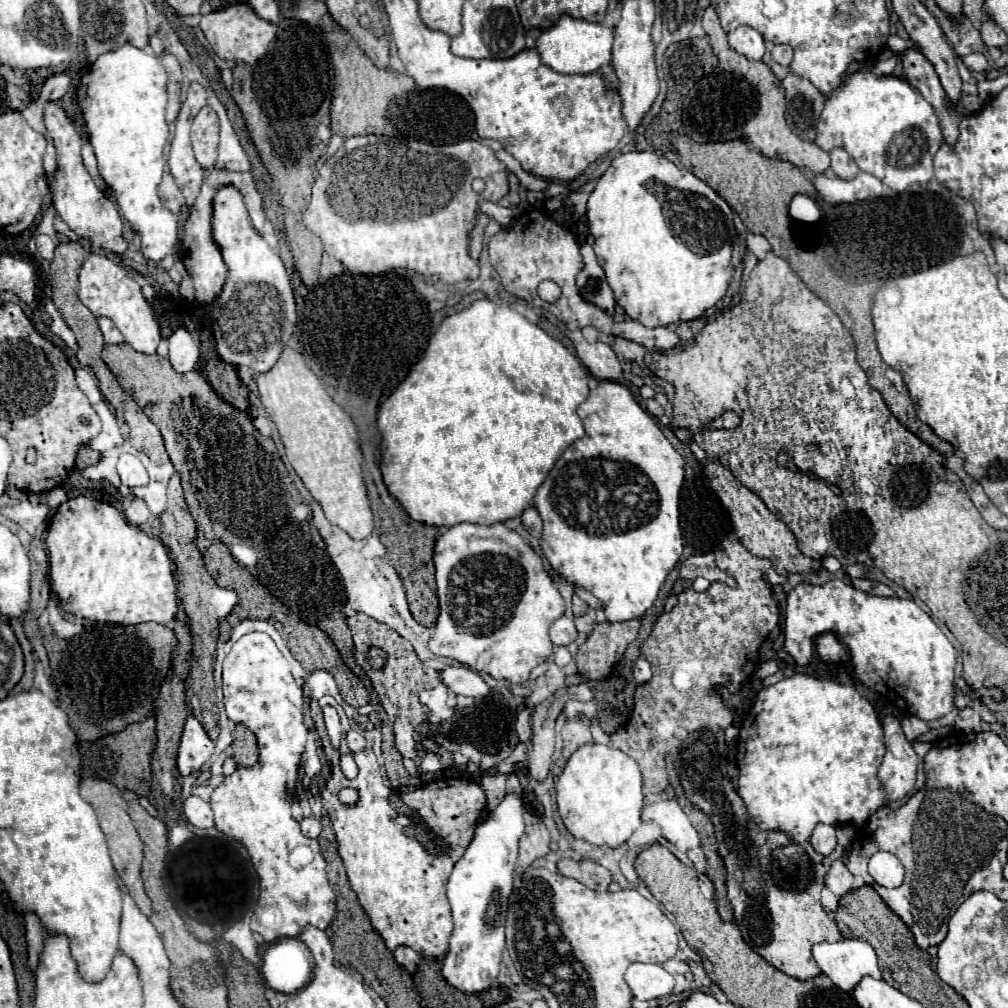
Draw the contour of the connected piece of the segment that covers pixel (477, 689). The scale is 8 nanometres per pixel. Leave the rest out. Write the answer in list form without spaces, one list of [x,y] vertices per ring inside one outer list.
[[[448,666],[440,672],[442,684],[446,684],[454,694],[486,698],[492,696],[492,688],[482,680],[482,676],[466,666]]]

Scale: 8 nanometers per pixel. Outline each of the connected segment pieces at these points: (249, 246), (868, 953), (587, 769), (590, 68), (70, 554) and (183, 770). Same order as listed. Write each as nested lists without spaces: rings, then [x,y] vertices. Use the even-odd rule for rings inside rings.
[[[234,186],[220,188],[212,208],[212,238],[228,268],[226,284],[212,302],[216,348],[222,360],[234,366],[244,364],[256,372],[266,372],[278,360],[296,324],[296,302],[290,276],[278,252],[254,230],[242,194]]]
[[[844,938],[840,942],[820,942],[812,948],[814,960],[838,988],[852,992],[864,976],[882,978],[876,952],[866,940]]]
[[[582,744],[568,758],[556,780],[558,812],[574,838],[618,848],[640,826],[642,774],[638,764],[610,744]]]
[[[562,14],[550,28],[542,30],[542,34],[536,40],[536,50],[542,62],[560,74],[592,74],[602,66],[610,64],[612,40],[612,28],[582,18],[574,18],[570,14]]]
[[[78,496],[60,504],[50,520],[46,536],[46,552],[50,564],[50,584],[52,592],[58,596],[62,610],[74,614],[76,618],[86,618],[92,622],[118,622],[118,624],[172,624],[178,614],[176,604],[176,584],[174,584],[174,562],[170,560],[168,548],[156,536],[130,526],[126,516],[114,506]]]
[[[188,716],[178,750],[180,774],[188,776],[198,772],[204,766],[204,762],[212,756],[212,752],[214,752],[214,742],[208,738],[204,726],[194,716]]]

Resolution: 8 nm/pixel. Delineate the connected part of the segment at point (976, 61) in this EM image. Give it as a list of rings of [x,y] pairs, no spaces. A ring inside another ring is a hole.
[[[972,52],[972,54],[968,54],[968,56],[961,57],[961,60],[970,70],[982,72],[988,80],[994,80],[994,78],[1000,76],[1000,72],[998,72],[996,68],[992,68],[992,66],[986,62],[984,54],[980,54],[980,52]]]

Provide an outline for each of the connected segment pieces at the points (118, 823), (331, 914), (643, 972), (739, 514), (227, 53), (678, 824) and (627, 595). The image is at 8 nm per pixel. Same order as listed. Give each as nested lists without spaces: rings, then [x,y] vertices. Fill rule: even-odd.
[[[84,778],[82,784],[80,784],[80,794],[82,798],[94,808],[98,820],[100,820],[100,828],[108,840],[108,848],[110,848],[110,856],[112,856],[112,862],[114,862],[114,868],[118,872],[118,878],[120,882],[130,890],[130,894],[134,896],[138,908],[150,916],[152,914],[152,904],[150,904],[150,898],[146,896],[144,892],[144,884],[142,884],[142,878],[140,878],[140,866],[142,866],[142,842],[138,838],[138,832],[134,828],[134,822],[130,820],[128,816],[128,806],[120,794],[120,790],[110,784],[110,782],[104,782],[104,780],[96,780],[96,778]]]
[[[250,632],[232,646],[230,654],[224,660],[222,688],[224,688],[224,706],[226,706],[228,718],[232,722],[240,722],[248,726],[258,740],[258,762],[250,768],[236,768],[236,772],[226,776],[214,788],[210,796],[216,830],[238,840],[248,850],[252,864],[260,876],[260,898],[252,916],[252,930],[262,934],[266,942],[274,942],[284,936],[298,936],[306,924],[312,924],[324,930],[334,920],[337,912],[334,886],[338,882],[338,876],[328,874],[328,862],[320,854],[318,840],[306,838],[300,832],[300,824],[292,818],[292,810],[290,810],[294,800],[294,782],[298,778],[298,764],[300,764],[300,756],[304,752],[306,738],[308,738],[308,728],[304,726],[304,715],[313,720],[314,728],[318,731],[316,727],[323,726],[316,726],[315,723],[318,719],[323,720],[322,713],[317,716],[319,715],[319,712],[316,713],[317,710],[311,711],[310,702],[313,696],[311,688],[305,686],[304,679],[302,688],[294,682],[286,658],[276,648],[274,640],[264,632]],[[298,846],[308,846],[312,850],[312,860],[304,866],[292,866],[288,862],[288,856]]]
[[[630,964],[626,970],[626,982],[632,996],[638,1000],[654,1000],[672,994],[674,978],[660,964]]]
[[[708,460],[704,464],[704,474],[710,474],[708,476],[708,484],[714,490],[714,494],[720,498],[720,502],[729,514],[735,534],[738,538],[742,538],[740,542],[746,546],[748,552],[752,552],[754,556],[760,556],[760,558],[770,558],[778,574],[820,570],[820,562],[800,554],[800,550],[796,546],[796,538],[788,530],[788,526],[780,518],[776,518],[754,492],[750,492],[746,486],[742,486],[732,476],[732,472],[728,468],[724,468],[716,460],[714,462]]]
[[[236,4],[236,6],[230,6],[226,10],[218,10],[218,12],[212,12],[208,16],[202,16],[200,28],[220,58],[234,60],[234,62],[242,60],[248,64],[262,58],[266,54],[270,42],[274,42],[274,38],[276,38],[276,26],[272,22],[258,18],[256,12],[248,4]]]
[[[676,800],[656,802],[644,810],[644,816],[652,818],[652,820],[660,820],[664,838],[668,842],[672,842],[678,850],[686,852],[690,848],[700,846],[698,832],[694,830],[694,826],[690,824],[688,816],[684,814],[684,810],[678,806]]]
[[[600,382],[594,390],[590,390],[588,398],[578,406],[578,416],[584,422],[586,434],[584,438],[576,440],[562,456],[560,460],[554,464],[554,468],[550,470],[548,478],[542,482],[542,486],[538,488],[536,496],[534,496],[534,506],[538,508],[542,520],[544,520],[544,532],[540,538],[540,548],[544,552],[544,556],[548,558],[548,562],[552,564],[554,570],[558,570],[568,582],[582,586],[586,590],[590,590],[596,598],[600,598],[604,602],[604,612],[608,622],[626,622],[632,618],[640,618],[656,600],[660,586],[664,584],[668,572],[674,568],[674,564],[678,562],[680,554],[682,554],[682,530],[680,530],[680,490],[682,490],[682,482],[684,482],[684,458],[674,450],[674,446],[668,442],[668,438],[662,434],[662,430],[658,428],[658,424],[652,420],[652,416],[642,410],[638,406],[638,402],[632,398],[630,390],[618,382]]]

